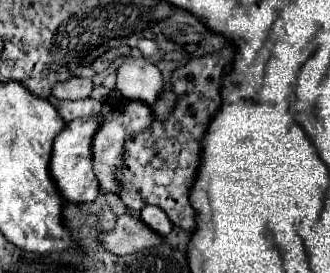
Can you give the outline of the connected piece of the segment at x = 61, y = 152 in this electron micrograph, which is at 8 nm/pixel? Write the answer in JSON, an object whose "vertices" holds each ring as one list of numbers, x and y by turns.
{"vertices":[[75,119,63,127,63,131,53,141,53,153,49,163,51,179,57,185,57,191,65,199,65,203,91,203,99,195,97,179,91,169,91,141,93,131,97,131,97,119]]}

